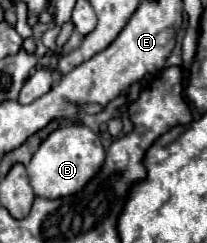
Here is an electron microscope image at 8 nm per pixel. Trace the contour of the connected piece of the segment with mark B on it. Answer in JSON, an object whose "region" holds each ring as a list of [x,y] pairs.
{"region":[[[60,126],[42,142],[42,146],[34,152],[30,164],[26,166],[30,186],[34,188],[36,196],[52,200],[76,194],[102,168],[104,156],[106,152],[100,144],[100,138],[88,126]]]}

